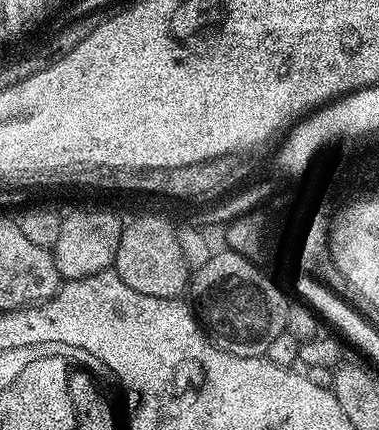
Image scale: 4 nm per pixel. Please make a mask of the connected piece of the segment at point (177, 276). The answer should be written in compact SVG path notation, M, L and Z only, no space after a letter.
M144 215L123 228L113 270L130 289L145 296L179 298L190 283L190 266L180 247L175 223L160 215Z

